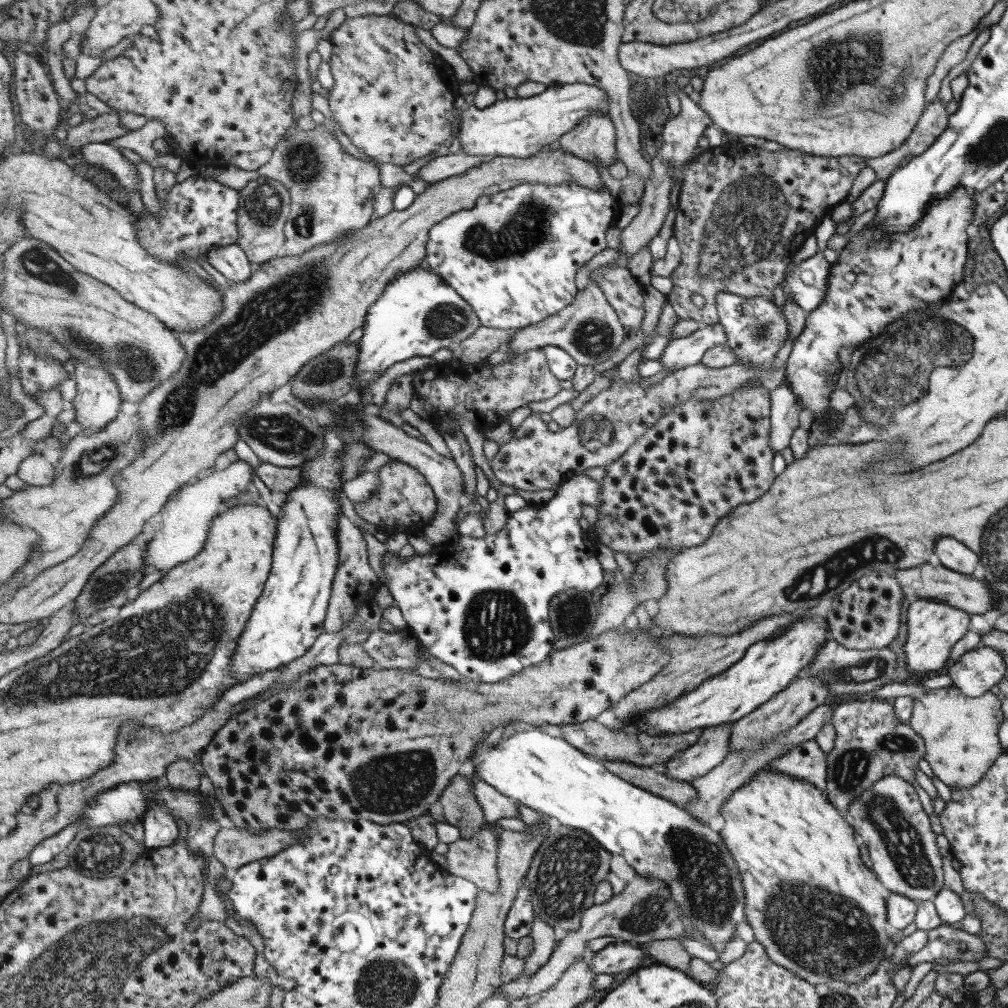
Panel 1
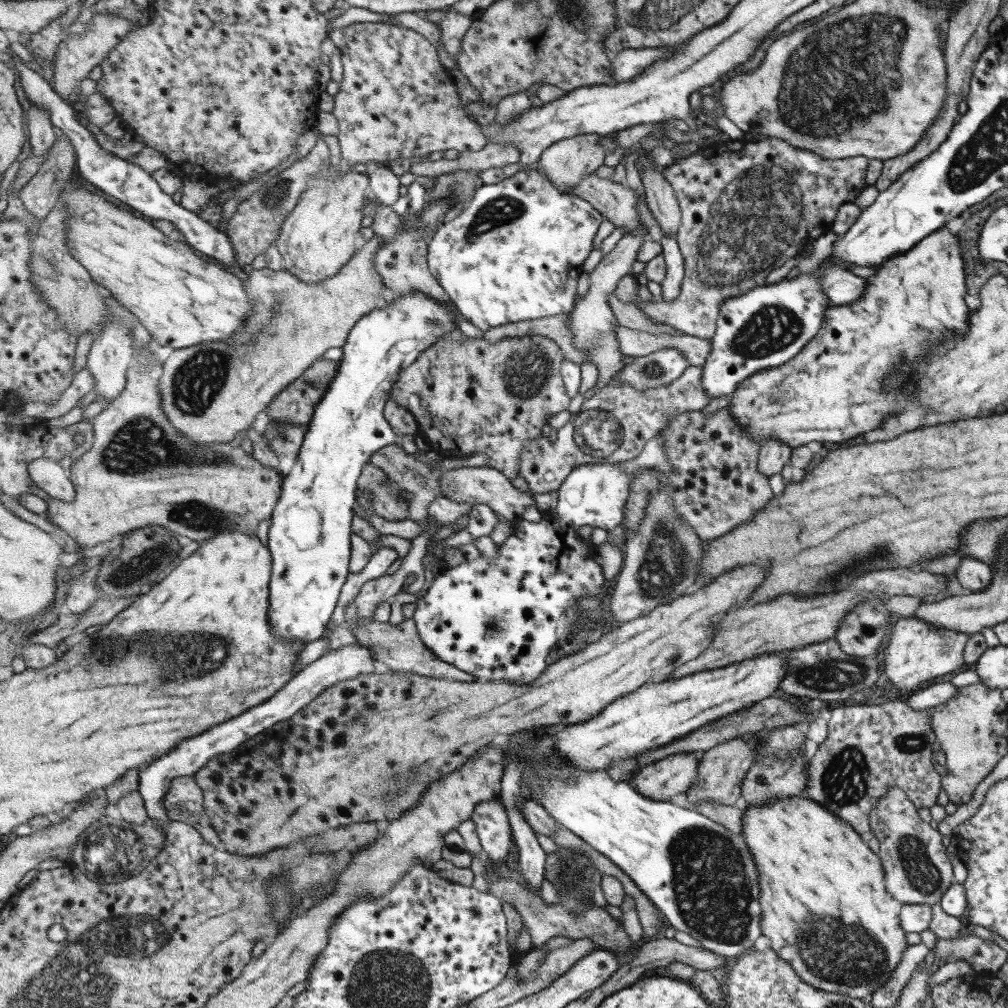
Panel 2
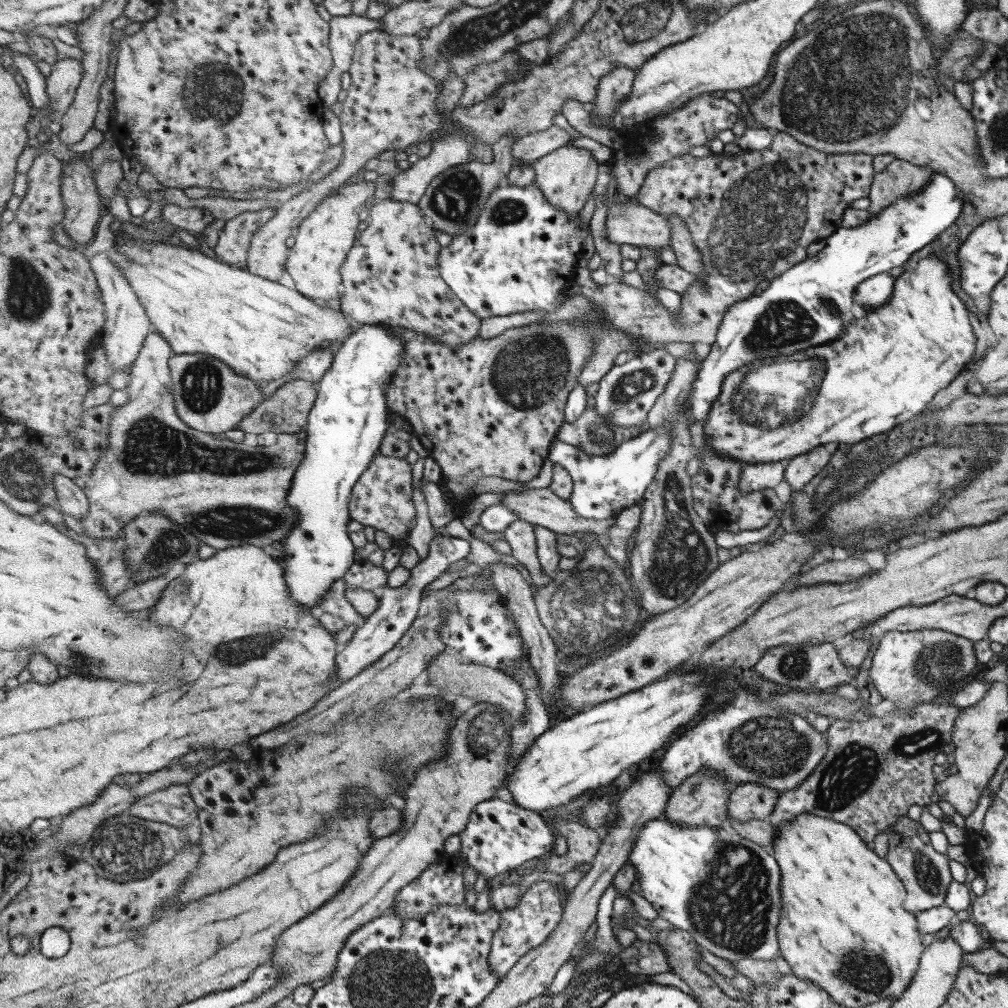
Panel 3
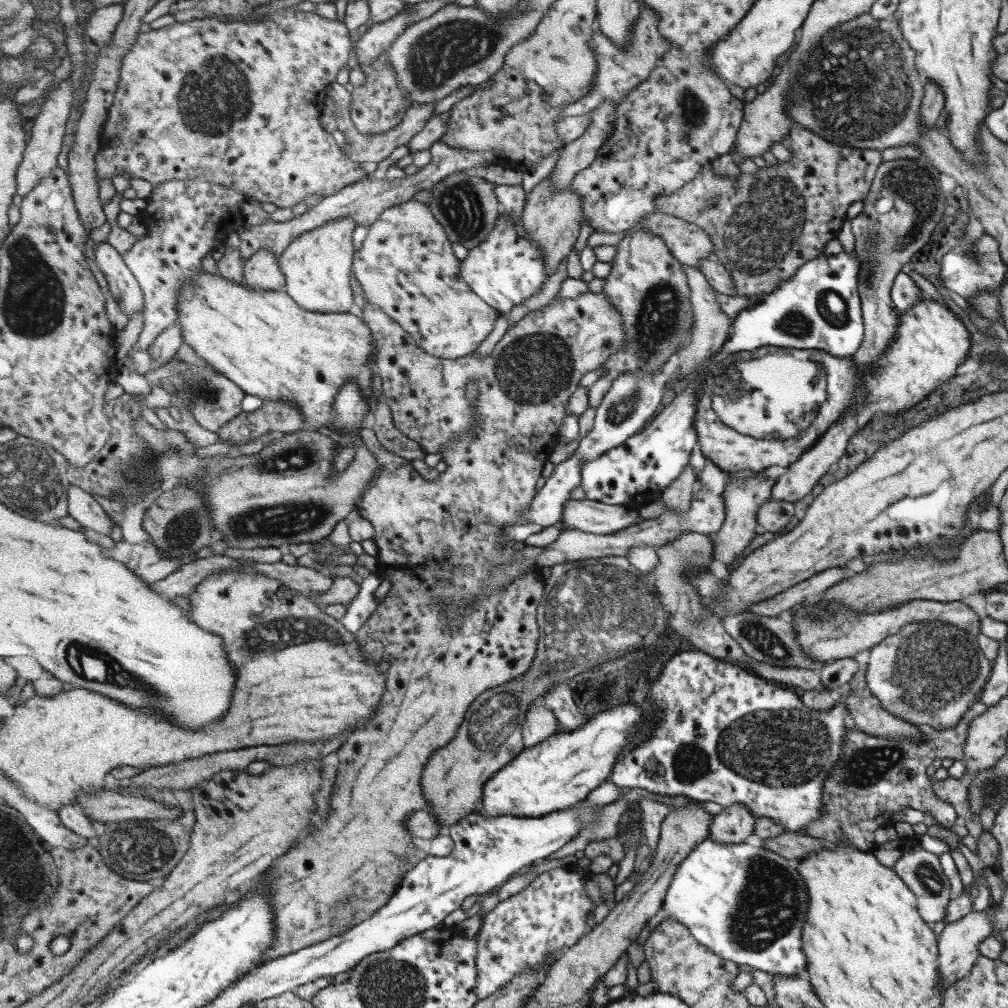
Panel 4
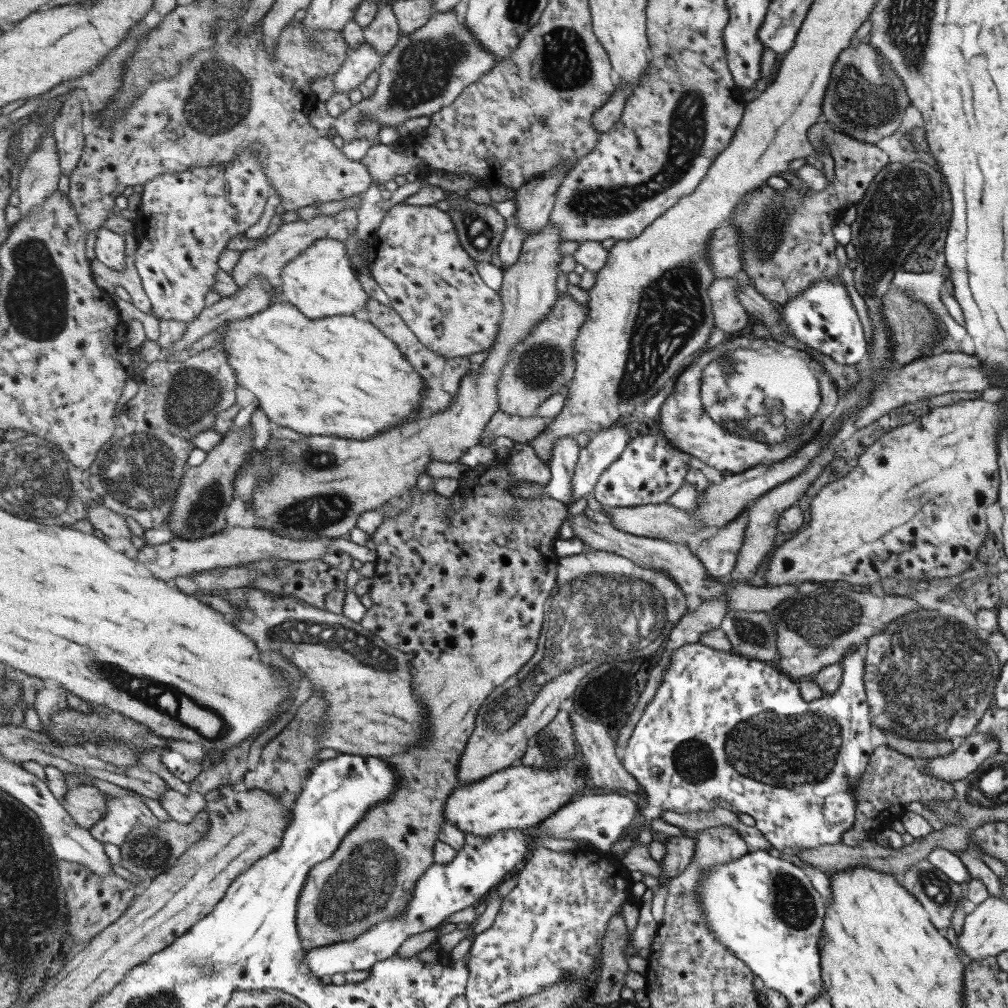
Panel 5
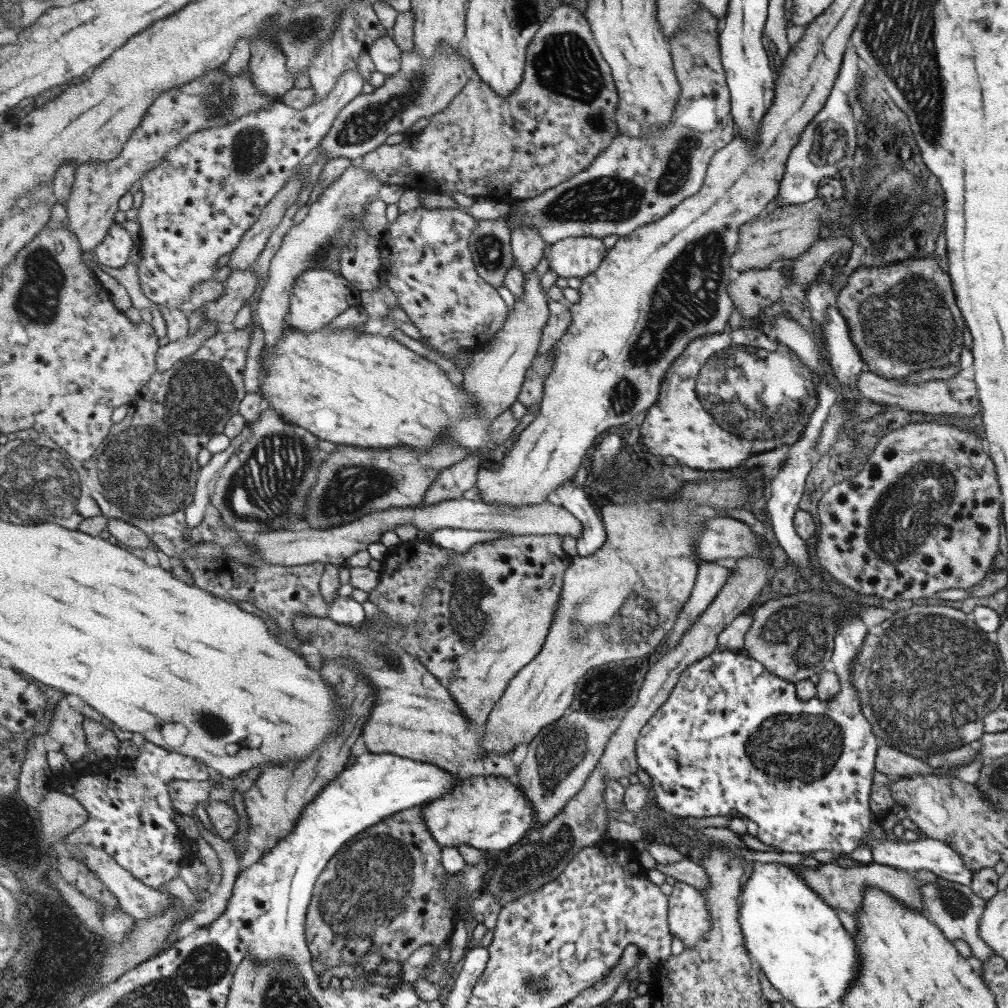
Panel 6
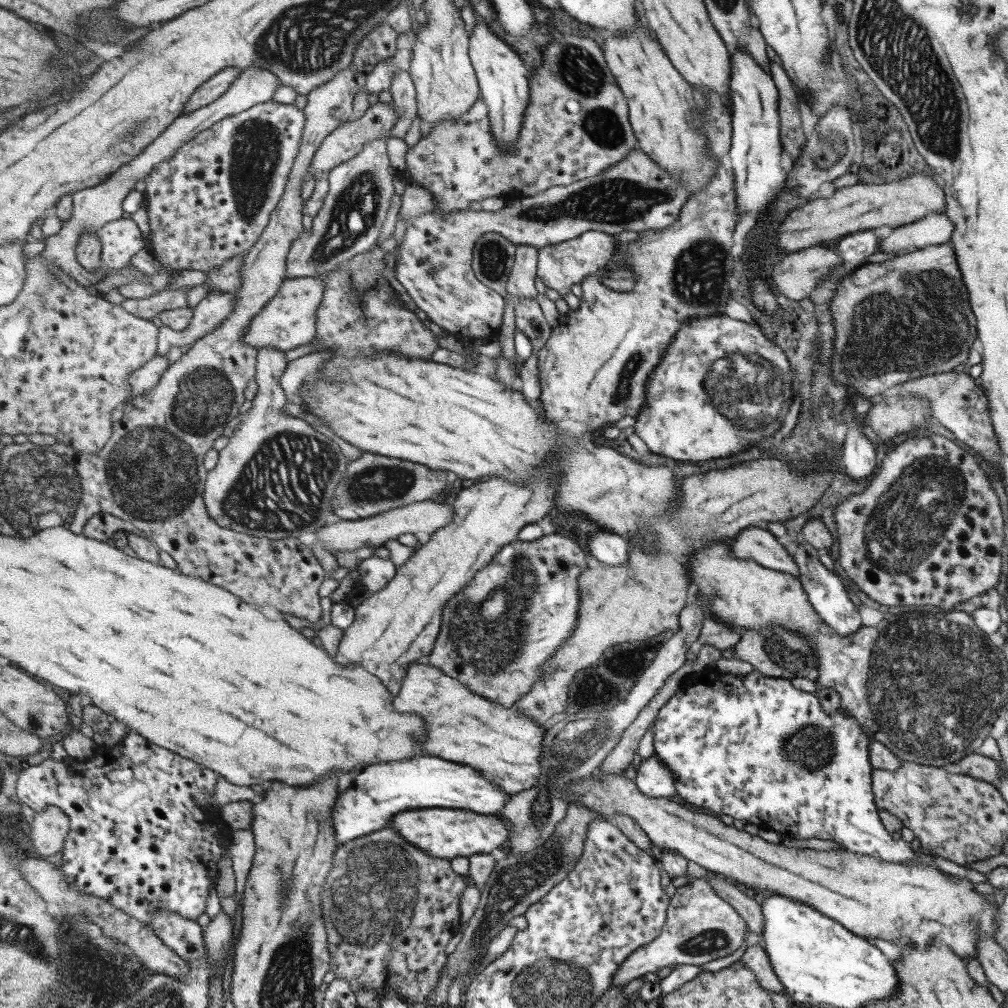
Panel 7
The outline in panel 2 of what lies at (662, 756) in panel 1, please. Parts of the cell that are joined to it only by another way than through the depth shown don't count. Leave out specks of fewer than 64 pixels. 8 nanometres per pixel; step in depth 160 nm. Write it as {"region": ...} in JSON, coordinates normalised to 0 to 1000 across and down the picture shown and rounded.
{"region":[[[763,690],[757,694],[752,694],[742,700],[739,704],[728,706],[727,708],[712,712],[703,718],[698,718],[695,722],[681,728],[679,731],[672,732],[664,738],[658,739],[656,742],[650,742],[644,746],[638,746],[636,750],[632,750],[628,754],[632,758],[640,759],[648,755],[656,754],[659,751],[665,750],[670,747],[685,747],[686,745],[701,745],[707,742],[710,738],[719,736],[724,732],[731,732],[743,727],[759,726],[767,724],[768,722],[775,722],[797,714],[803,714],[801,707],[797,704],[787,702],[785,698],[781,698],[781,693],[773,693],[771,691]]]}

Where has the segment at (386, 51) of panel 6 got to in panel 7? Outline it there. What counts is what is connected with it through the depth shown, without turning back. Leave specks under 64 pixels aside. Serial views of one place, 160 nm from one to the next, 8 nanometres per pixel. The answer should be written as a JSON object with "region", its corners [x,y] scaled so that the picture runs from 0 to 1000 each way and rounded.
{"region":[[[398,71],[390,77],[390,83],[387,87],[391,104],[397,111],[397,116],[393,126],[389,129],[389,135],[402,137],[404,131],[408,129],[410,117],[415,115],[415,93],[410,77],[407,71]]]}

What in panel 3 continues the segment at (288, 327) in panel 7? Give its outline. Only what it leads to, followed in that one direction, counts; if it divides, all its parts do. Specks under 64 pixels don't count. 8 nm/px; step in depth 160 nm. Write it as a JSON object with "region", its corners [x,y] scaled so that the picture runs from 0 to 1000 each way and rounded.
{"region":[[[356,180],[340,185],[335,191],[323,195],[296,224],[292,243],[286,248],[285,270],[293,287],[313,300],[320,298],[334,304],[340,296],[339,267],[354,240],[354,228],[362,224],[362,200],[372,192],[373,181]]]}

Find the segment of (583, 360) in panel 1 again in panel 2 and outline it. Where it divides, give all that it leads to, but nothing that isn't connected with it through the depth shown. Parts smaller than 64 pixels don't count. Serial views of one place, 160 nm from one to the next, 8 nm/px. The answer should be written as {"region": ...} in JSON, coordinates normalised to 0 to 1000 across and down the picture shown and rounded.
{"region":[[[634,223],[629,229],[620,231],[612,238],[610,245],[604,251],[598,253],[590,266],[583,272],[584,288],[582,288],[582,294],[572,298],[569,309],[566,311],[566,318],[563,319],[566,328],[570,330],[570,344],[582,348],[583,357],[591,363],[590,390],[611,369],[614,369],[615,365],[619,364],[616,358],[618,352],[614,350],[613,337],[610,337],[610,325],[614,321],[606,312],[606,308],[604,308],[602,295],[606,290],[609,290],[613,279],[618,274],[625,272],[626,262],[632,257],[634,245],[637,244],[637,240],[641,237],[643,237],[642,226]]]}

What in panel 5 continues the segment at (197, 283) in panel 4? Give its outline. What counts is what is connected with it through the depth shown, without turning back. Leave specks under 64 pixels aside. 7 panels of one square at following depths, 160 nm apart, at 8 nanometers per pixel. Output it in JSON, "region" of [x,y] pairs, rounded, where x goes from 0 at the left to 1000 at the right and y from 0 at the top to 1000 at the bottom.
{"region":[[[283,299],[268,303],[251,313],[227,318],[221,332],[224,350],[236,372],[236,381],[250,388],[272,422],[287,424],[305,434],[370,436],[390,424],[408,420],[425,386],[423,377],[396,343],[357,313],[311,317]]]}

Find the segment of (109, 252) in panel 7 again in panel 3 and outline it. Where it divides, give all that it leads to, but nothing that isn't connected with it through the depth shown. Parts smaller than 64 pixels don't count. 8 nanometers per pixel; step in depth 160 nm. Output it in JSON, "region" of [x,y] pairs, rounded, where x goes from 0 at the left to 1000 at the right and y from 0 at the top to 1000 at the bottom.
{"region":[[[100,250],[92,254],[89,262],[97,276],[97,282],[102,289],[102,299],[105,303],[106,314],[103,332],[100,342],[104,343],[105,355],[116,369],[129,367],[137,356],[146,335],[155,329],[153,321],[150,321],[149,312],[138,295],[138,290],[126,279],[126,272],[107,254],[106,250]]]}

